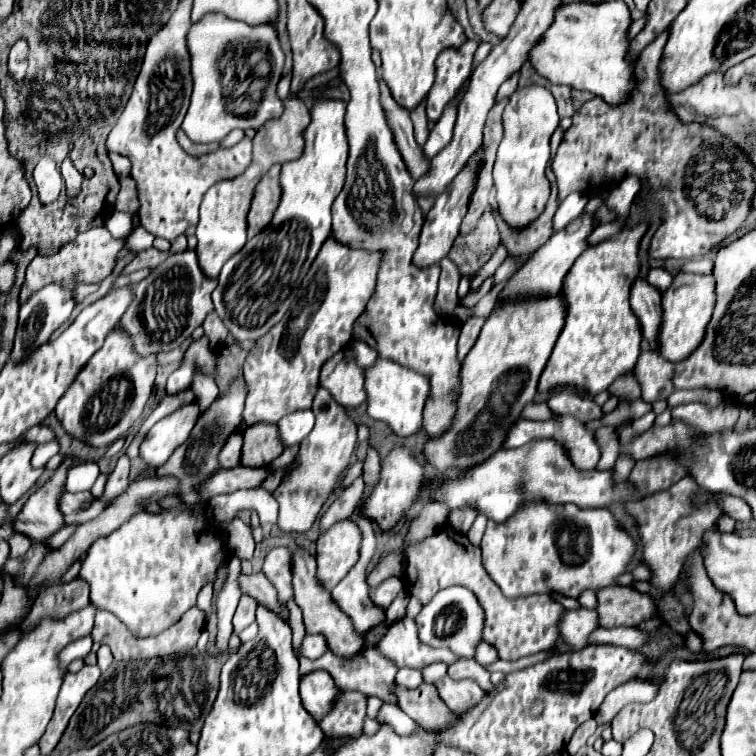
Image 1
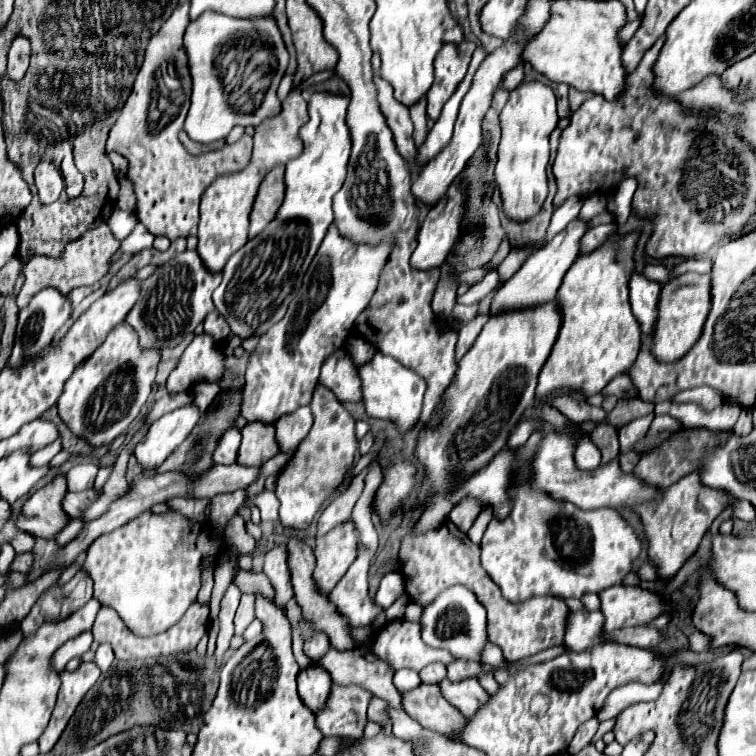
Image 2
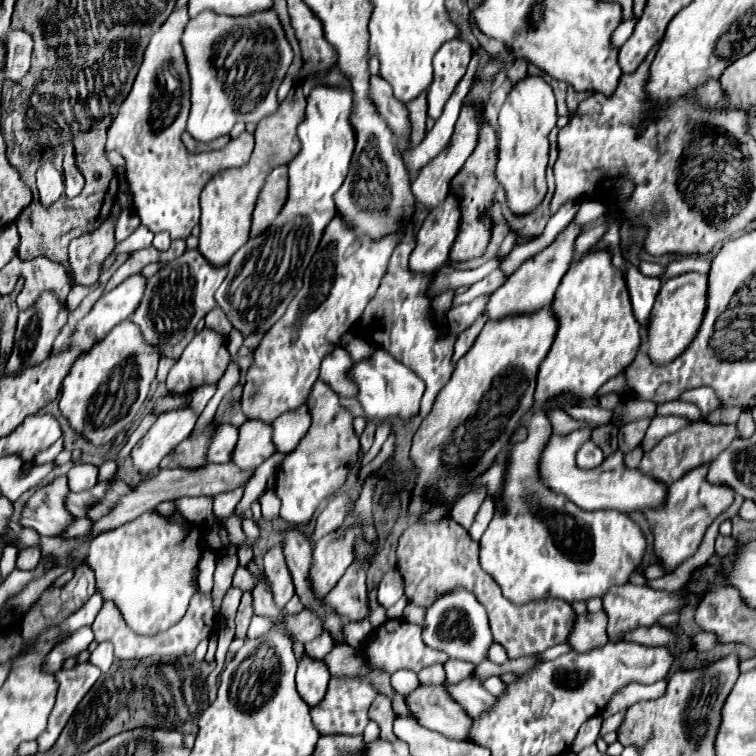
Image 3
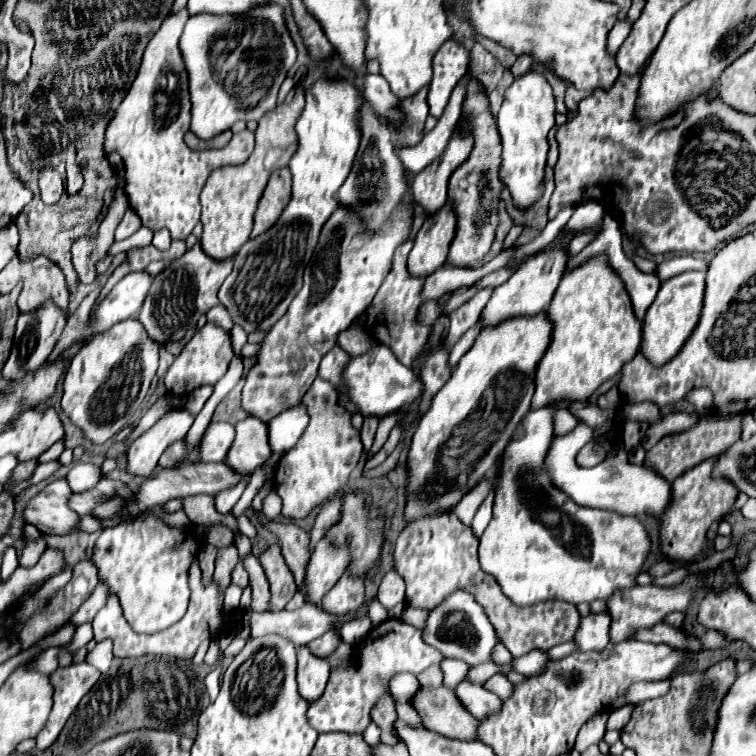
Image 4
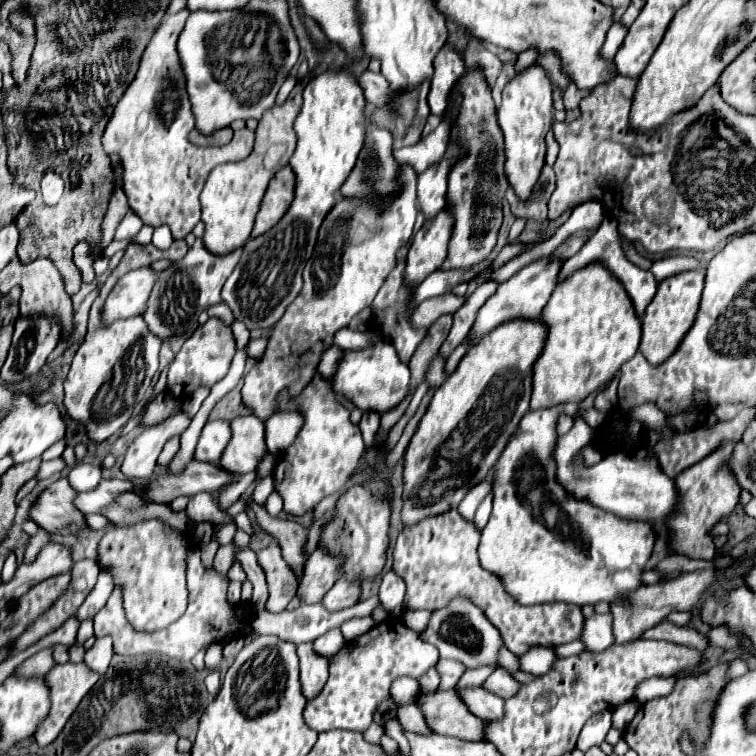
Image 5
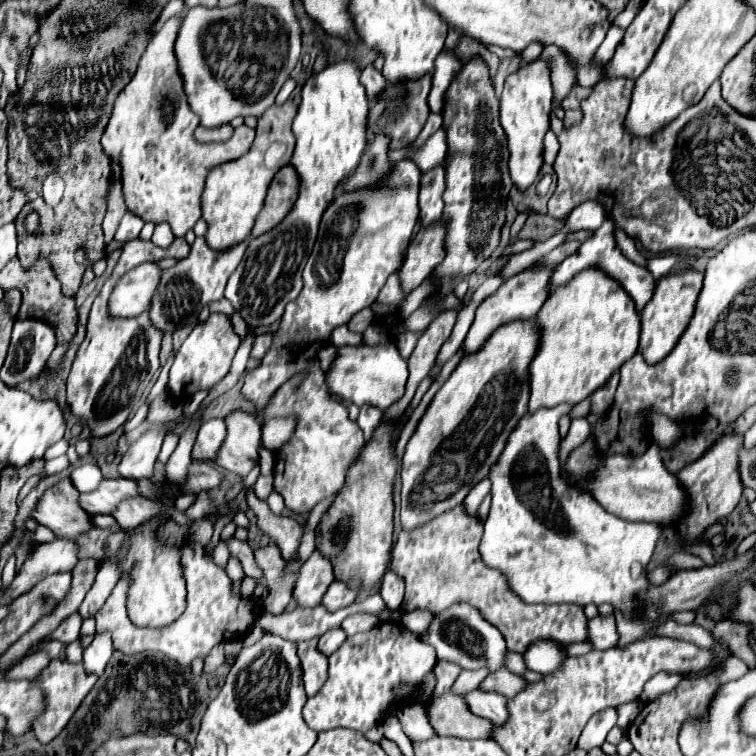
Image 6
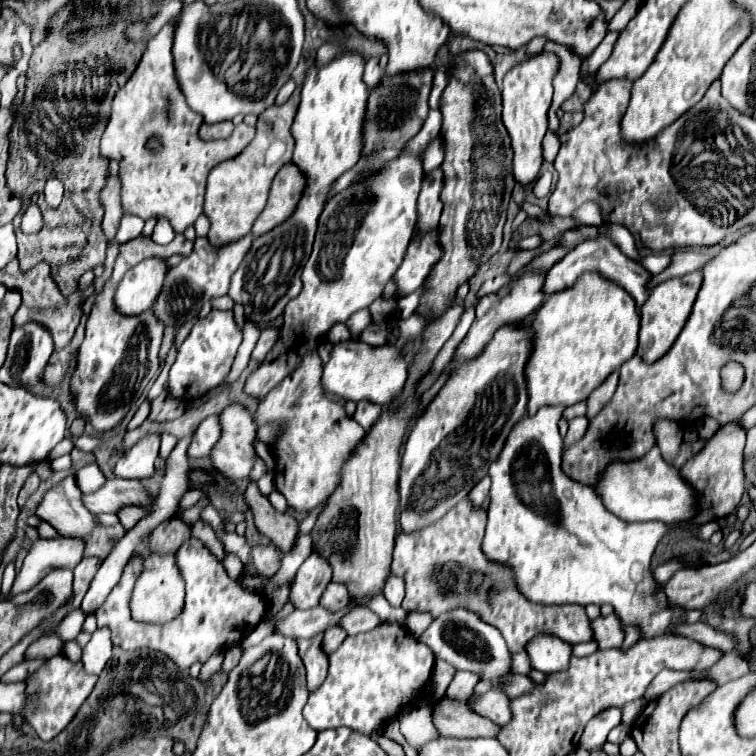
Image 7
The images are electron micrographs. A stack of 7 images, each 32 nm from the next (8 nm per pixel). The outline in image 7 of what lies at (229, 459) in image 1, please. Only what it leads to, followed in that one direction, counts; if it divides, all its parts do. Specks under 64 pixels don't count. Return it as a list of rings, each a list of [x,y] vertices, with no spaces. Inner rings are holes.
[[[216,416],[204,418],[204,420],[196,426],[196,430],[192,432],[192,440],[190,440],[190,446],[188,446],[188,456],[190,456],[190,458],[208,456],[212,444],[218,440],[218,436],[220,436],[218,418],[216,418]]]

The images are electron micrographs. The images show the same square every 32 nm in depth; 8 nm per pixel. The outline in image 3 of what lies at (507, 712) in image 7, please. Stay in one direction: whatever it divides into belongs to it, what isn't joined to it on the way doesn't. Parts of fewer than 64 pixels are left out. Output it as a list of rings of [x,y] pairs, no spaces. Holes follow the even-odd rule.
[[[466,678],[454,686],[446,686],[448,692],[452,694],[452,698],[468,712],[468,716],[478,718],[484,712],[488,712],[490,708],[496,706],[496,696],[490,694],[488,690],[484,690],[482,684],[478,684],[478,680],[474,678]]]

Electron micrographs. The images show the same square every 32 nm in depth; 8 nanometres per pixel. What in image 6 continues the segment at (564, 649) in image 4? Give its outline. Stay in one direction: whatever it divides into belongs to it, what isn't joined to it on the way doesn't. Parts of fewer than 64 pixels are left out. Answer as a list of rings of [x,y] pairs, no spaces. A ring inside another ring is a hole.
[[[578,642],[565,646],[568,656],[581,656],[590,652],[593,648],[588,642]]]

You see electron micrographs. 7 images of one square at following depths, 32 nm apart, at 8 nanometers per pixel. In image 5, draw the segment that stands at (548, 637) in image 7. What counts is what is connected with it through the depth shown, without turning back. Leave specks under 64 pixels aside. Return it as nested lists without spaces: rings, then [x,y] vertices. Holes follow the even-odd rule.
[[[538,646],[538,648],[528,650],[520,658],[520,668],[522,668],[522,672],[542,676],[542,674],[550,672],[556,662],[558,662],[558,656],[554,652],[554,646]]]

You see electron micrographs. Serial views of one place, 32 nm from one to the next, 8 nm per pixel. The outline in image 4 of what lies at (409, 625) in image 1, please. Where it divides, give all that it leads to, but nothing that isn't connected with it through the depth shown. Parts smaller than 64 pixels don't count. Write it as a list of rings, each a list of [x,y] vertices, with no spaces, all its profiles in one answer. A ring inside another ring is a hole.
[[[388,618],[380,626],[372,628],[356,646],[354,658],[340,662],[330,670],[330,680],[324,694],[310,702],[308,722],[316,732],[358,732],[362,734],[370,724],[370,712],[374,704],[388,694],[390,680],[400,672],[418,676],[428,666],[442,660],[440,652],[422,640],[422,632],[404,624],[398,618]]]

